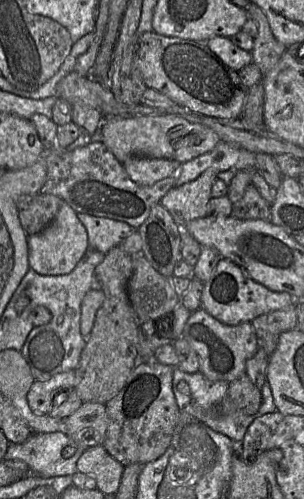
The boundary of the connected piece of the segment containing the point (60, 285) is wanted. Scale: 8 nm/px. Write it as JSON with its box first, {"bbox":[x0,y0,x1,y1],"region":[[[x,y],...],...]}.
{"bbox":[20,249,105,381],"region":[[[89,249],[68,274],[41,275],[29,269],[23,278],[27,281],[25,289],[32,294],[32,297],[30,306],[20,312],[20,323],[29,324],[30,313],[38,306],[47,308],[52,316],[47,324],[34,326],[20,351],[35,380],[46,381],[58,373],[76,370],[81,352],[86,344],[86,339],[80,331],[81,304],[84,296],[90,290],[101,289],[95,269],[104,258],[105,253]]]}

